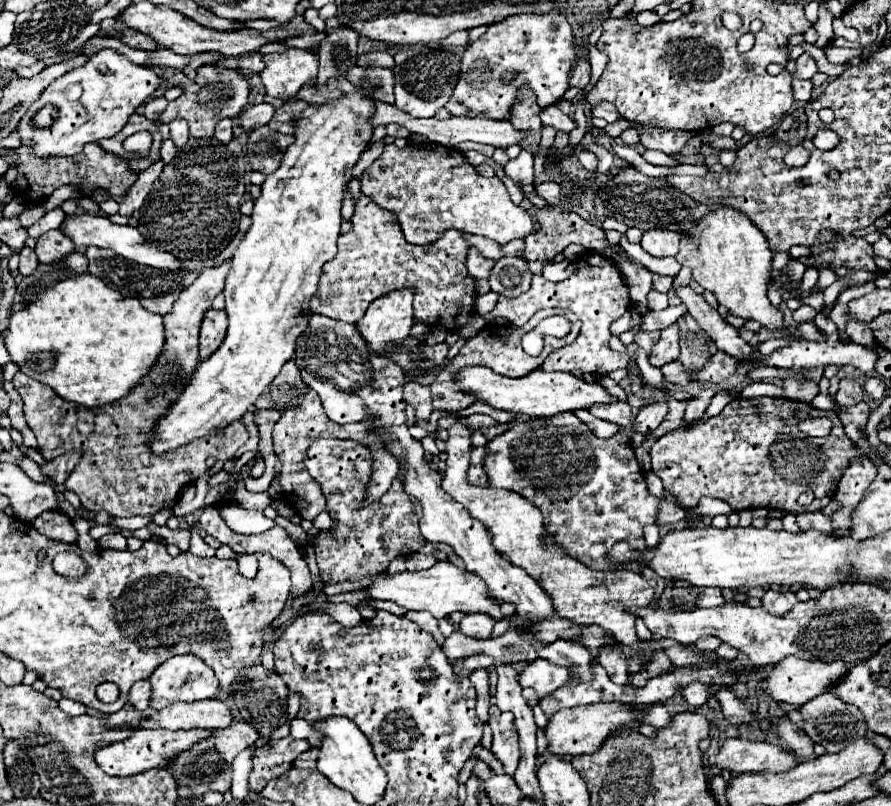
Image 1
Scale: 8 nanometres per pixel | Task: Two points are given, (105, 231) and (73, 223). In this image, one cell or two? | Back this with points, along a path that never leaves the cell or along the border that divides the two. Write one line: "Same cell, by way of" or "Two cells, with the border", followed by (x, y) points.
Same cell, by way of (90, 223)

